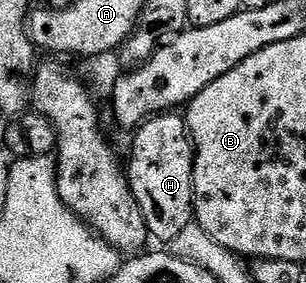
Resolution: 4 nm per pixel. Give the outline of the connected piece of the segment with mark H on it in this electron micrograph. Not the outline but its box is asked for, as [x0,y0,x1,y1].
[125,111,195,242]

